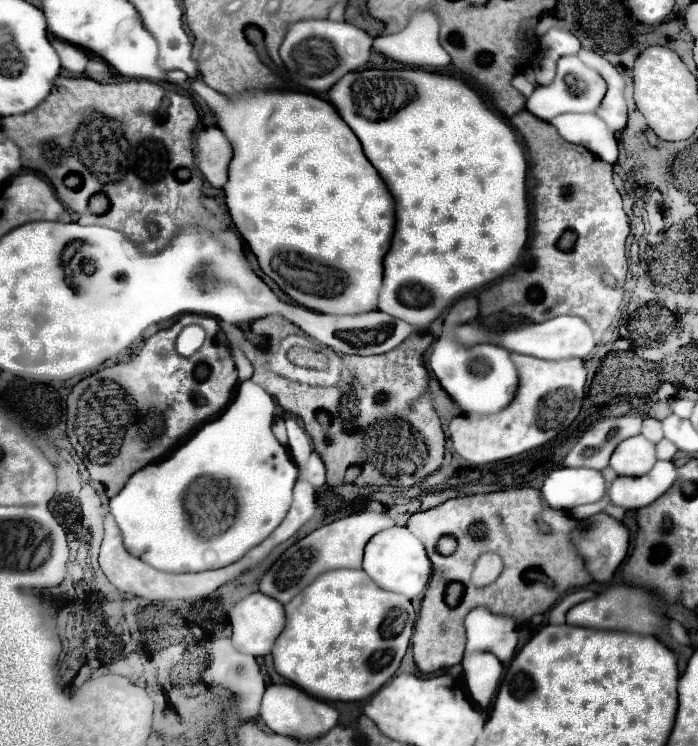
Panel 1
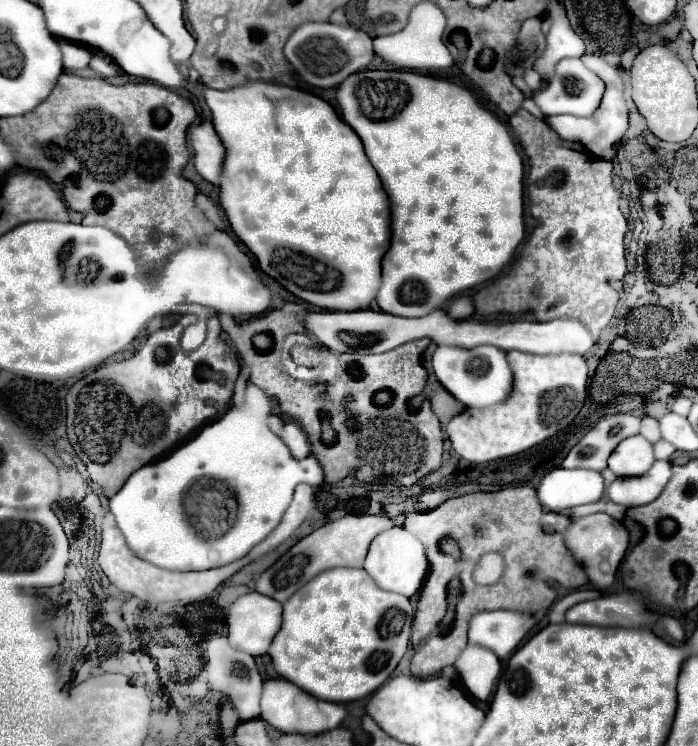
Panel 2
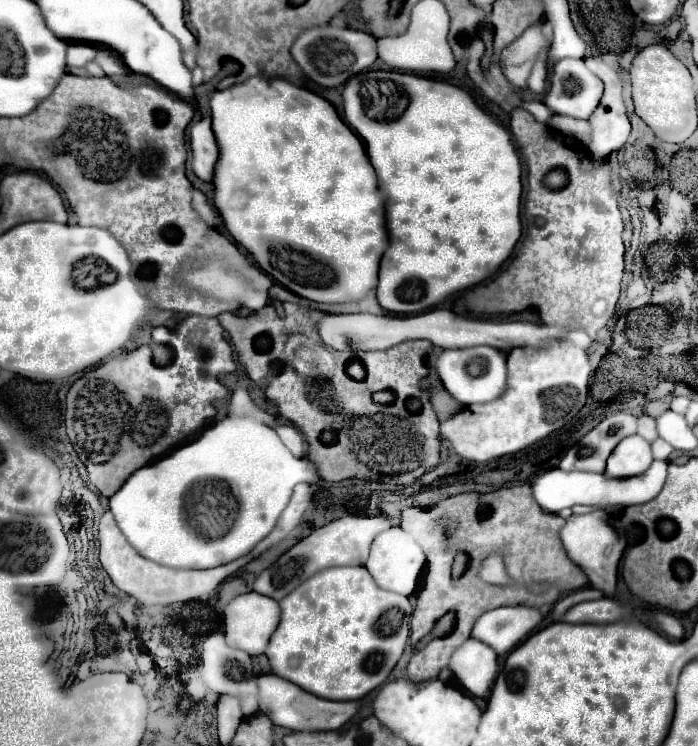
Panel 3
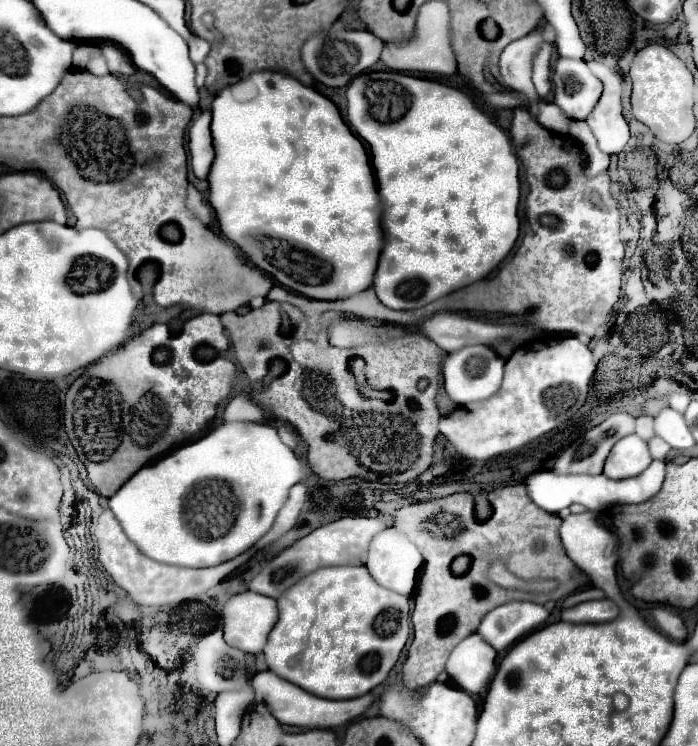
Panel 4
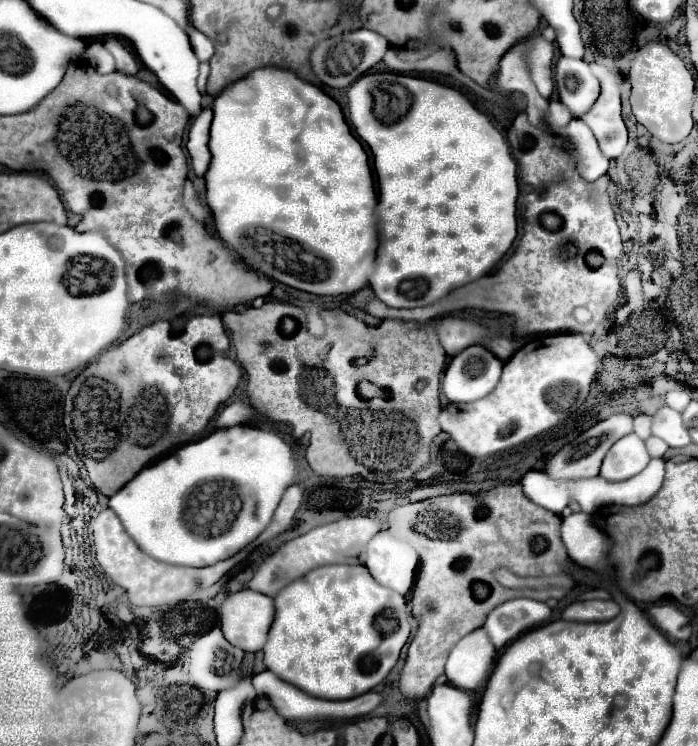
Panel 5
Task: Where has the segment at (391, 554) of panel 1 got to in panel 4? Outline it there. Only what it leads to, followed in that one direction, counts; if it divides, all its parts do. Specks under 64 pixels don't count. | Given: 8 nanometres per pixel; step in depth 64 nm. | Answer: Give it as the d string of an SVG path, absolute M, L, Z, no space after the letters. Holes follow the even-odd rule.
M386 528L372 538L366 568L370 570L372 578L380 586L384 586L388 590L394 590L394 592L400 592L404 596L410 596L414 586L416 586L420 566L422 566L422 554L418 552L418 548L406 536L400 536L394 528Z

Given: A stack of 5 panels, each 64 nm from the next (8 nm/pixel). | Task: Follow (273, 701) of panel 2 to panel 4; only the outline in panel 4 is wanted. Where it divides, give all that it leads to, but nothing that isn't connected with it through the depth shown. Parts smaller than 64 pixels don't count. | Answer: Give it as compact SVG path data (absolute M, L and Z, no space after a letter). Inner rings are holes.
M266 670L256 674L256 698L264 700L270 708L270 712L288 726L302 726L302 728L338 728L348 724L350 720L358 718L360 714L364 714L370 704L374 702L372 694L364 694L360 698L352 698L352 700L326 700L326 698L318 698L314 694L308 694L306 690L294 686L288 680L282 680L280 676L276 676L274 672Z

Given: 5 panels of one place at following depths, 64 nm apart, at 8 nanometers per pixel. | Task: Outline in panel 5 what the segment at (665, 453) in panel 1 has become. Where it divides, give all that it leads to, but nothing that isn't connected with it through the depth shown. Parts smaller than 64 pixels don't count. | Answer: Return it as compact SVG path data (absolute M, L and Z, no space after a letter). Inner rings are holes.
M650 436L650 438L646 440L646 448L648 448L648 454L650 454L652 458L662 458L664 452L668 450L668 444L664 444L664 440L660 440L660 438L656 438L656 436Z

